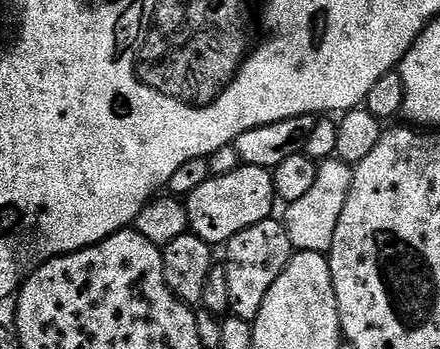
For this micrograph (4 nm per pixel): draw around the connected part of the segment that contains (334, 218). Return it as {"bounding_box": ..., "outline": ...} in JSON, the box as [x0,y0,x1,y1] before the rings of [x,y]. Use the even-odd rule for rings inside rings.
{"bounding_box":[285,158,352,253],"outline":[[[332,158],[319,164],[317,182],[313,182],[313,186],[298,202],[288,204],[285,208],[289,242],[295,252],[330,253],[333,234],[337,234],[337,221],[341,218],[341,210],[345,210],[345,198],[349,198],[352,182],[352,165],[343,160]]]}

